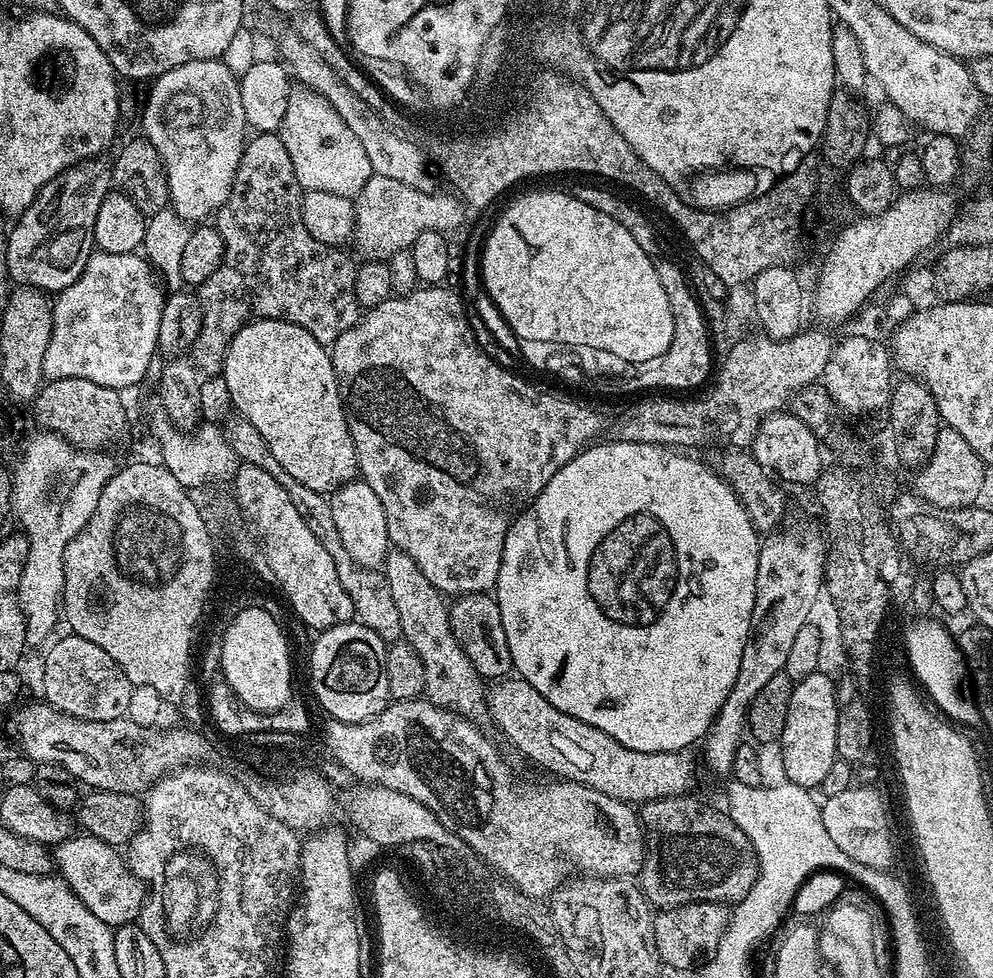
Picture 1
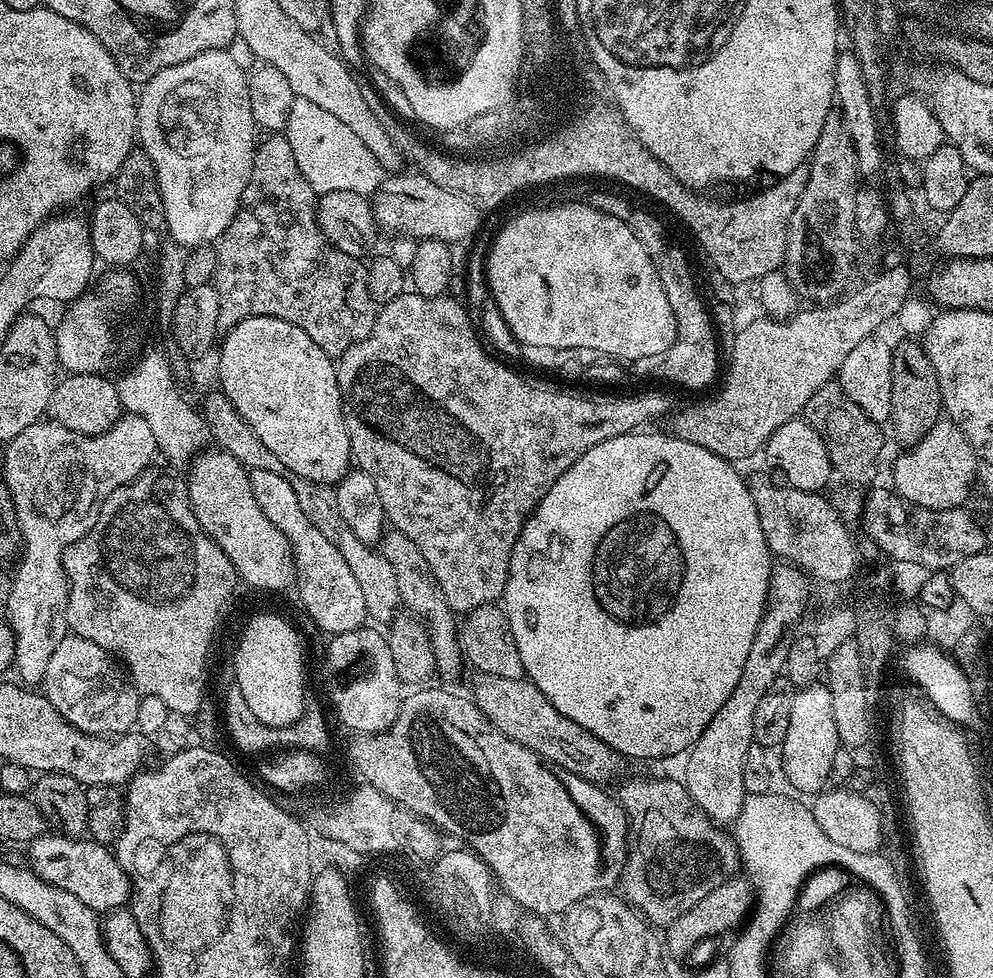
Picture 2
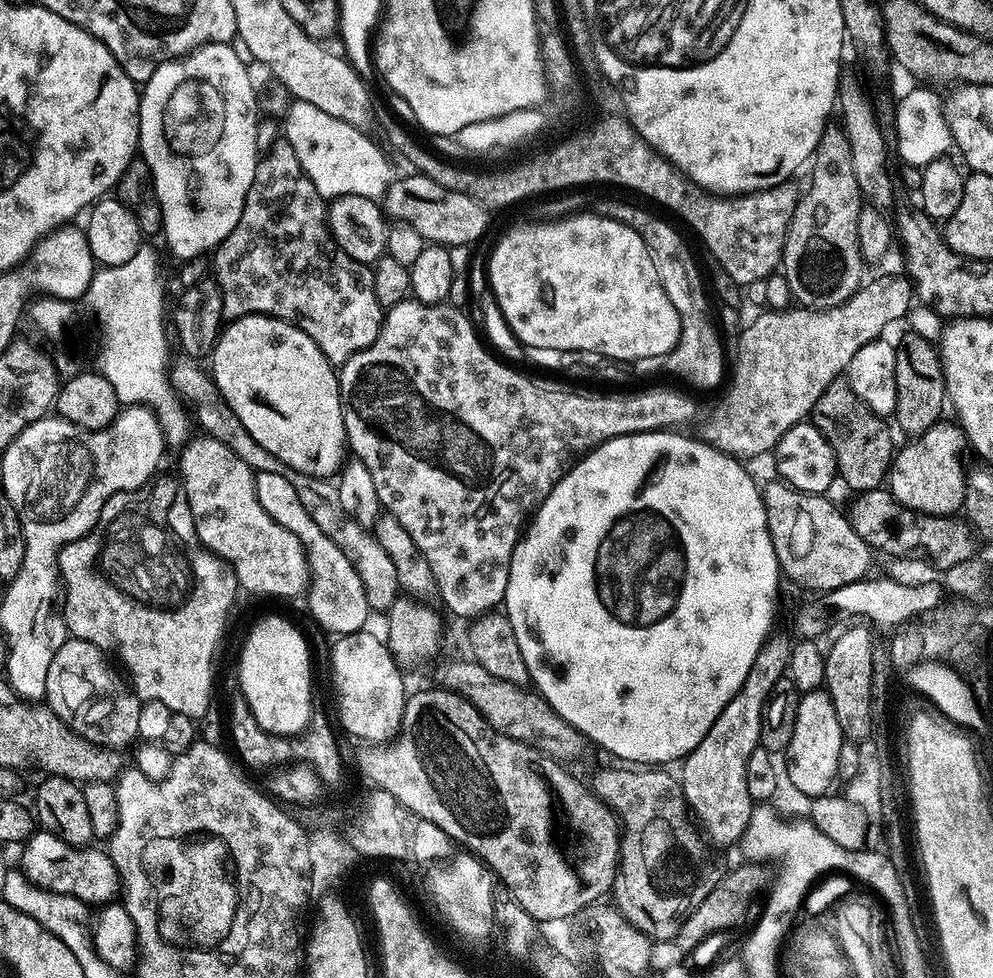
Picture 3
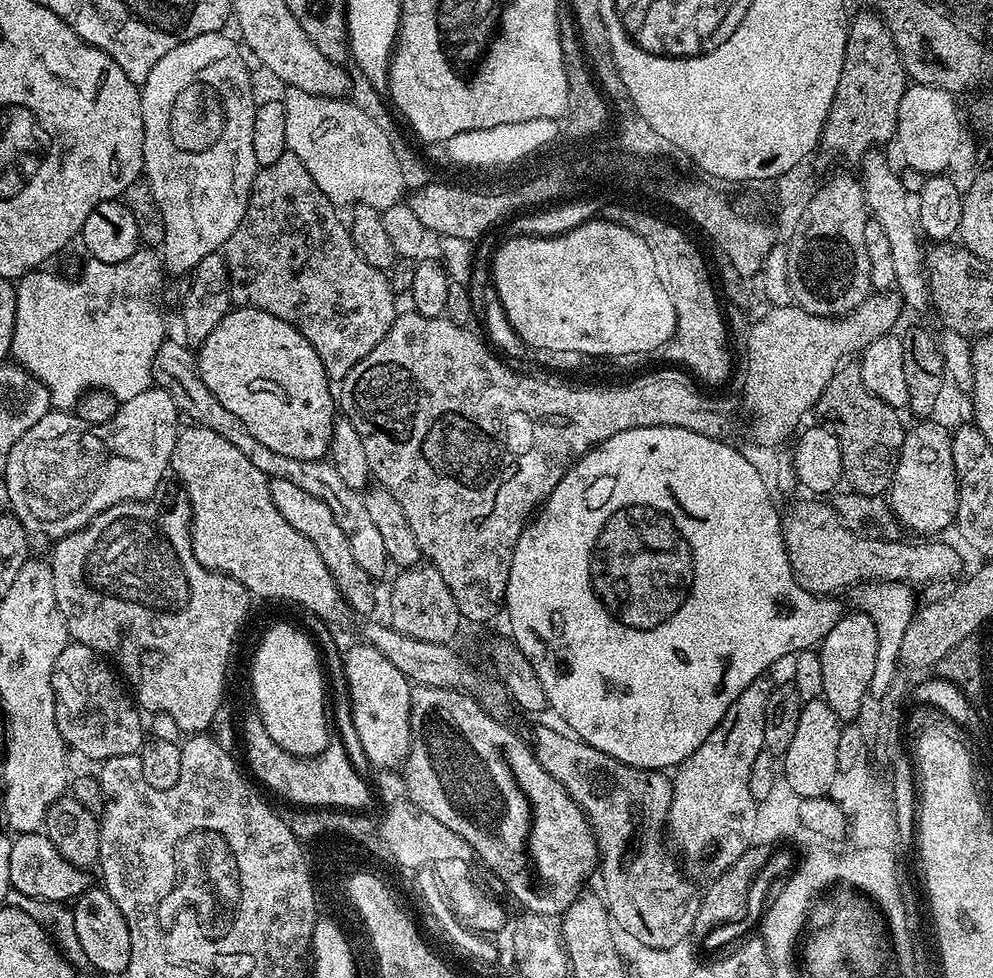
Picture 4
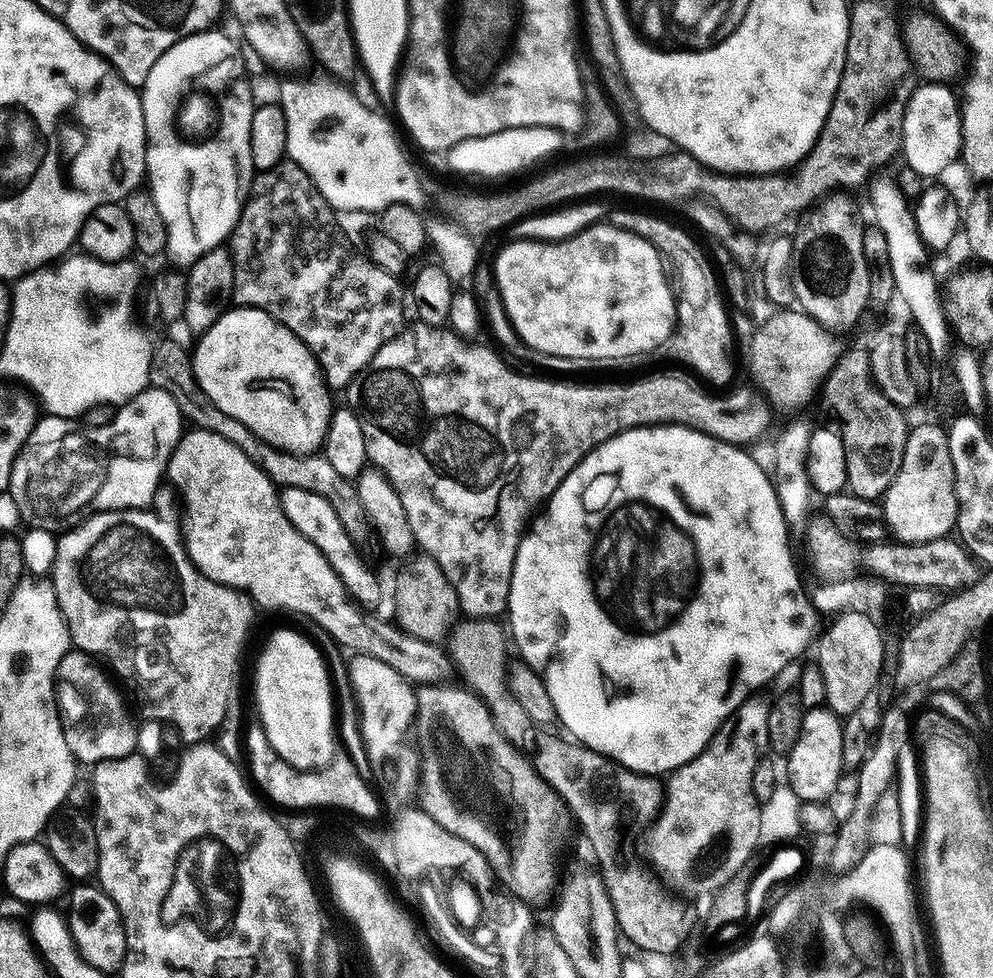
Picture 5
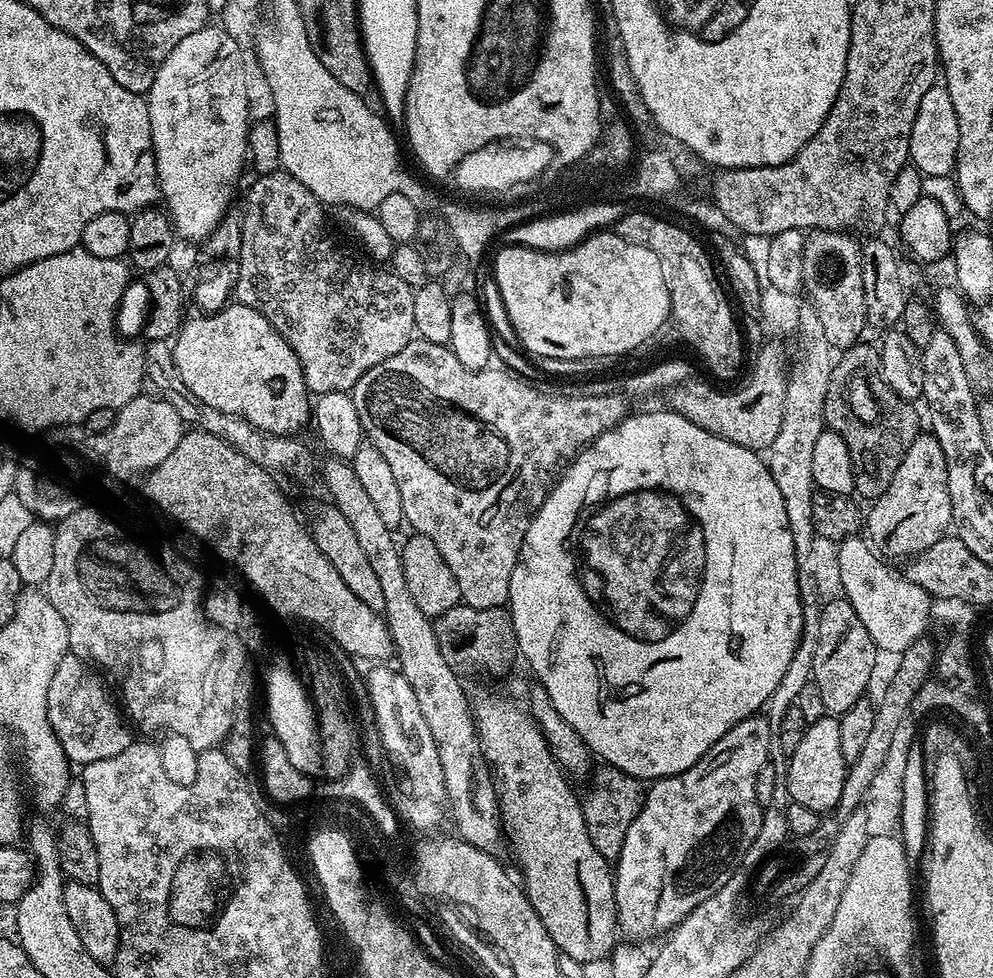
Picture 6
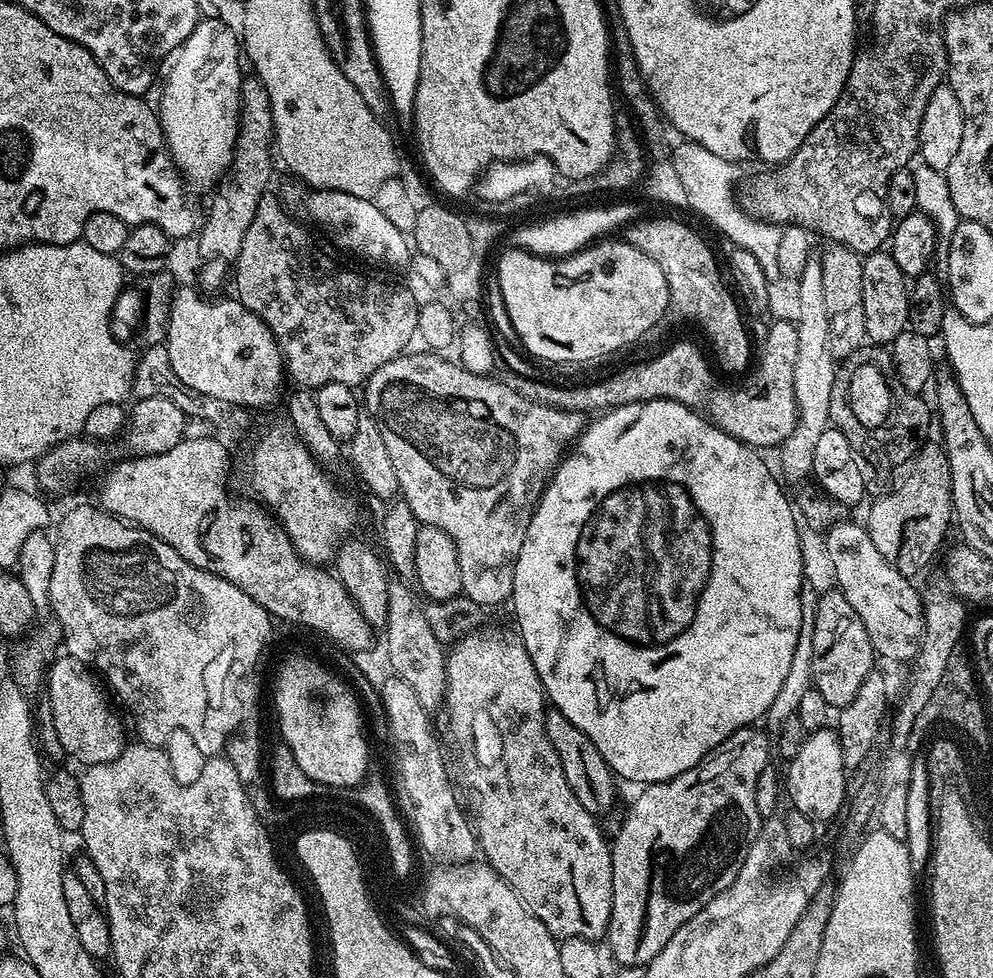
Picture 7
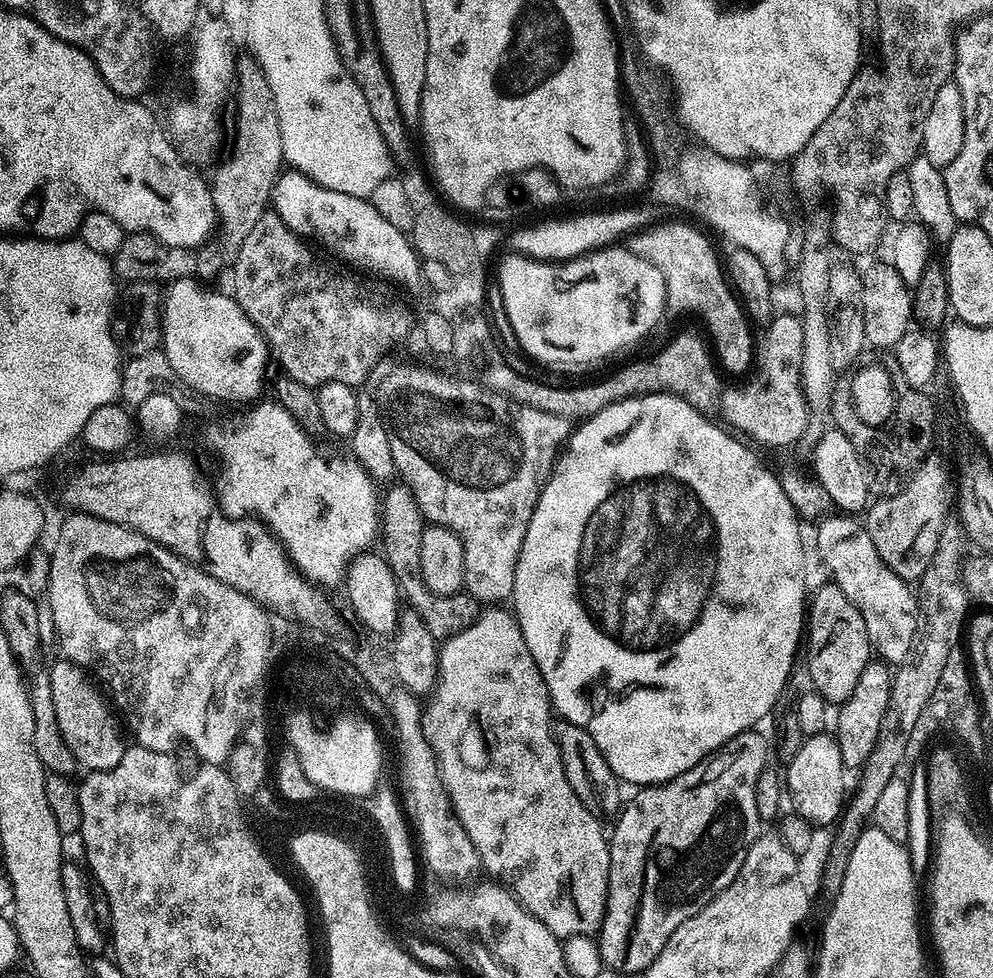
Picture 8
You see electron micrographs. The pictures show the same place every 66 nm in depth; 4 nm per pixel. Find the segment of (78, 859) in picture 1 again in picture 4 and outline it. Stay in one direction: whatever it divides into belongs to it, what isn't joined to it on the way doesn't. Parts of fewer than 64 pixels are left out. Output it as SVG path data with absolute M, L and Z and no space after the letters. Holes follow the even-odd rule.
M43 831L21 832L12 840L8 879L11 891L26 894L31 900L72 902L89 888L88 876L85 869L66 862L66 858L54 850L54 842L50 842Z

